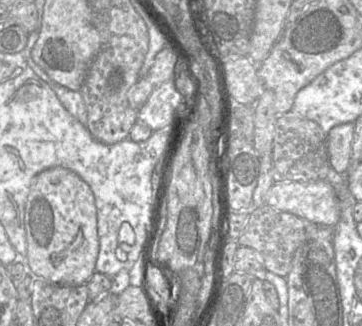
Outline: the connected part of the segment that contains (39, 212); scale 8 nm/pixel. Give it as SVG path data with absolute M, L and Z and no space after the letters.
M52 167L36 175L24 209L24 227L30 271L55 284L71 286L88 282L99 252L97 209L89 185L73 171Z

